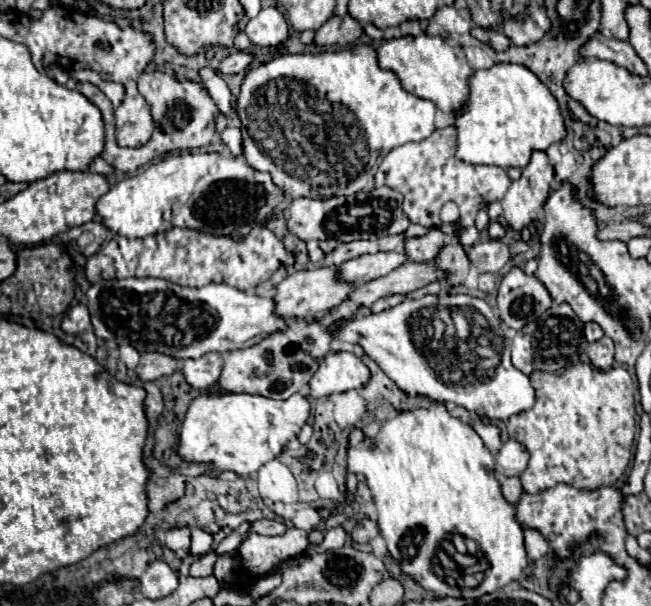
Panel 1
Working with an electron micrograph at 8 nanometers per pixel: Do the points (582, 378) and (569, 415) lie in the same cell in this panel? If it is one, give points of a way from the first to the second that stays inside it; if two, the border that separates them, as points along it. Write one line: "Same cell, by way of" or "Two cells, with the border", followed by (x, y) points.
Same cell, by way of (581, 397)

